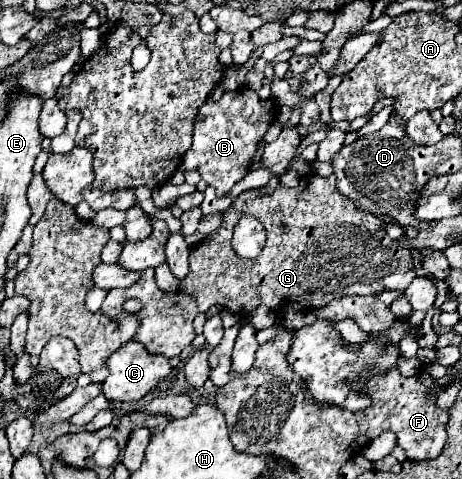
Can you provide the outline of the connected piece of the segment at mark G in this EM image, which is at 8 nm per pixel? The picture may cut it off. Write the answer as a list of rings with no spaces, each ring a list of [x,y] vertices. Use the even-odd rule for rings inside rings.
[[[309,173],[303,175],[299,185],[293,189],[279,185],[271,195],[243,191],[223,213],[221,227],[191,249],[189,273],[181,279],[181,289],[189,295],[195,295],[199,311],[207,311],[211,305],[221,305],[237,317],[245,317],[259,305],[265,305],[277,313],[283,313],[287,309],[305,311],[309,307],[323,307],[329,301],[341,299],[345,295],[371,295],[385,289],[405,291],[413,279],[413,255],[407,247],[401,247],[397,241],[389,239],[387,223],[375,215],[365,215],[351,201],[347,201],[347,197],[337,191],[333,175],[319,177],[315,173]],[[243,213],[251,213],[253,217],[263,221],[263,227],[267,231],[267,245],[255,261],[241,259],[231,251],[231,231],[235,227],[235,221]]]

